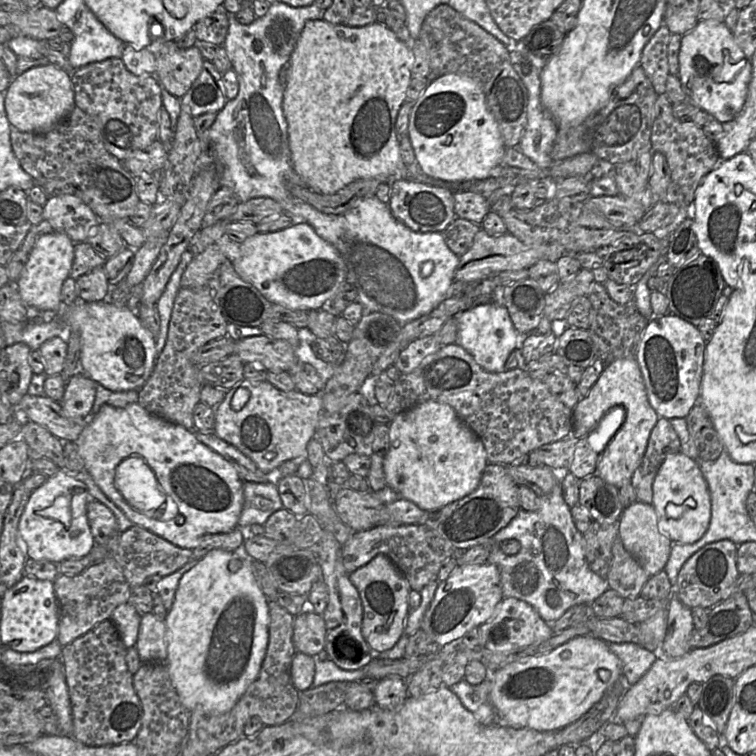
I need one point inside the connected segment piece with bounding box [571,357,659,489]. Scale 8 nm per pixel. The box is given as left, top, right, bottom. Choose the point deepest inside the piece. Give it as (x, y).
(620, 383)

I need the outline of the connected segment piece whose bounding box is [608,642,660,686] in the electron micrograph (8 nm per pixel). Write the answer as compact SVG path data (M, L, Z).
M632 642L608 643L608 646L622 662L623 675L631 686L644 676L660 656Z

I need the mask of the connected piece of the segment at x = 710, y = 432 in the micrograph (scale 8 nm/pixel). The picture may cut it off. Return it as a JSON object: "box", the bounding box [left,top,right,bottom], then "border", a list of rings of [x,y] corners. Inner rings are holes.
{"box":[685,403,724,461],"border":[[[699,403],[695,404],[685,419],[699,458],[704,461],[716,460],[724,450],[724,445],[705,408]]]}

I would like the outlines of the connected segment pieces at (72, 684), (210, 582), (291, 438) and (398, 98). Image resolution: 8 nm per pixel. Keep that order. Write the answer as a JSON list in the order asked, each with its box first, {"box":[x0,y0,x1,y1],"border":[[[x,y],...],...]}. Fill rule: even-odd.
[{"box":[61,618,143,746],"border":[[[110,618],[63,646],[61,660],[72,706],[72,736],[83,744],[103,746],[134,741],[141,728],[143,707],[126,663],[127,650]]]},{"box":[164,548,270,713],"border":[[[244,548],[243,552],[229,552],[222,549],[213,549],[202,559],[198,560],[190,570],[184,573],[179,581],[173,605],[165,619],[167,658],[164,663],[168,667],[173,686],[183,705],[189,711],[192,711],[195,708],[203,708],[204,710],[210,710],[210,712],[219,713],[230,711],[243,696],[248,687],[257,679],[260,673],[269,642],[270,614],[268,608],[269,600],[260,589],[252,571],[252,561],[254,560],[255,559],[246,554]],[[232,559],[239,559],[241,561],[241,567],[236,572],[231,572],[228,568],[228,564]]]},{"box":[214,379,322,475],"border":[[[243,379],[226,391],[224,400],[215,408],[214,433],[249,457],[260,470],[275,475],[284,462],[306,457],[307,446],[316,437],[322,409],[321,395],[285,392],[268,381]],[[239,388],[248,389],[250,398],[241,410],[235,411],[231,400]]]},{"box":[282,19,414,195],"border":[[[323,19],[309,20],[305,23],[289,62],[289,79],[284,88],[282,109],[288,125],[293,169],[310,189],[324,195],[332,195],[359,179],[386,180],[389,183],[395,179],[408,179],[407,166],[401,157],[399,139],[395,131],[395,121],[400,106],[406,101],[406,93],[412,77],[411,68],[414,58],[409,43],[399,40],[390,28],[378,22],[363,27],[350,27],[345,24],[331,24]]]}]

